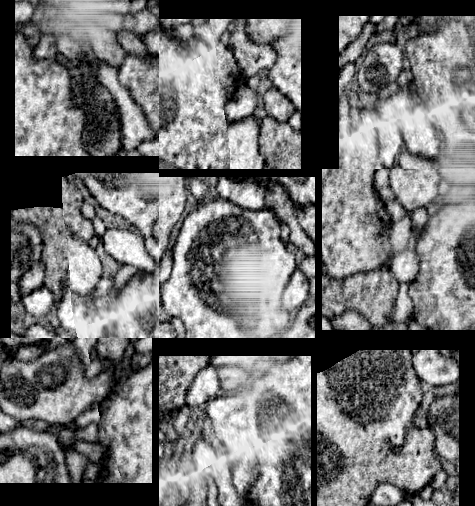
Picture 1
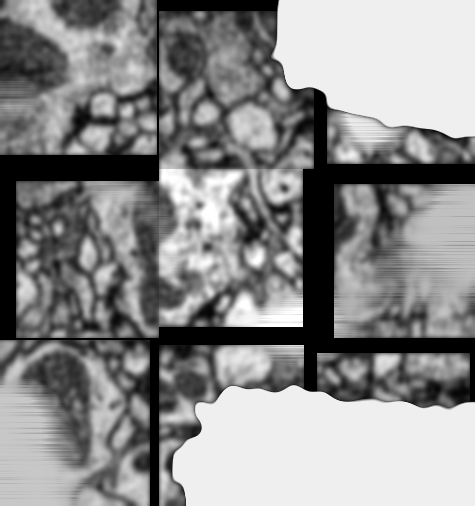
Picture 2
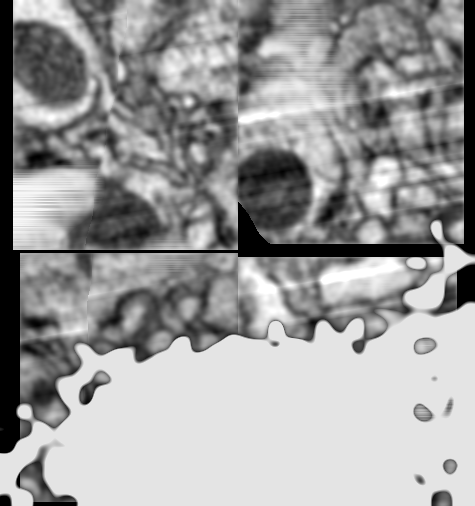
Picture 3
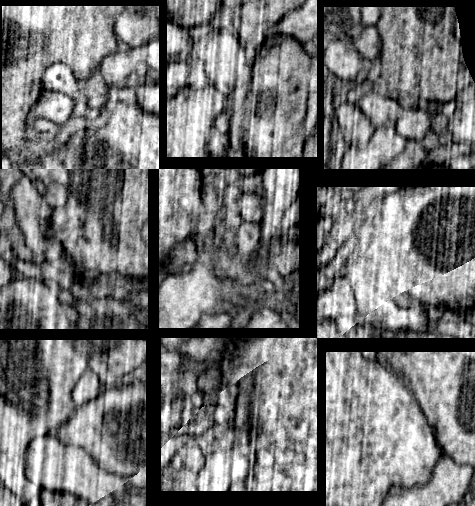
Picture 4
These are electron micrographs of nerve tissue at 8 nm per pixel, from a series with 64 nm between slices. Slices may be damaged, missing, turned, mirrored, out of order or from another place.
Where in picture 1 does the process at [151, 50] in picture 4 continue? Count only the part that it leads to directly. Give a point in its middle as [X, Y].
[41, 305]

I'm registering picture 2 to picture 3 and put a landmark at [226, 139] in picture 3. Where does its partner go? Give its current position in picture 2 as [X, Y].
[31, 213]

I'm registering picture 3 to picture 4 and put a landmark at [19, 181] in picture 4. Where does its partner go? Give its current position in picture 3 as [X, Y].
[158, 153]

